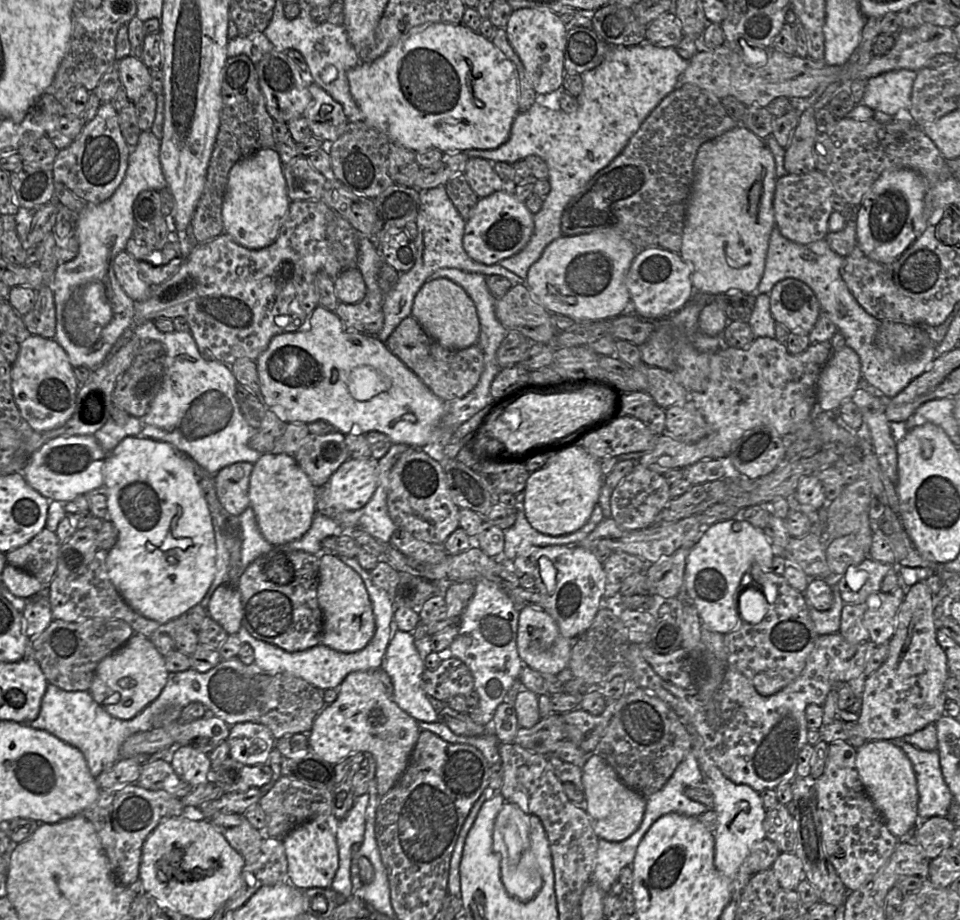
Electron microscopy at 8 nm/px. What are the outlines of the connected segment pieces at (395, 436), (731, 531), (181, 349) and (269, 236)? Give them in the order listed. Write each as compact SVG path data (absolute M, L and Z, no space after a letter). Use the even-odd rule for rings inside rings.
M317 306L309 322L309 328L304 331L282 333L274 336L268 347L256 360L260 381L260 399L265 406L275 413L280 420L291 424L309 424L315 421L328 422L334 430L343 435L367 434L370 431L381 432L388 436L392 444L405 444L410 448L421 449L433 443L447 443L454 431L444 431L441 419L444 415L445 403L438 398L400 359L393 355L386 344L376 336L367 336L345 328L340 318L332 311Z
M723 520L704 527L702 535L690 548L687 555L683 580L683 588L694 601L702 625L721 634L728 634L735 630L740 624L737 599L743 591L740 586L743 575L749 571L753 564L758 564L763 569L771 568L776 552L763 531L756 529L745 520Z
M146 321L131 327L134 337L145 342L156 340L163 344L165 355L164 379L161 389L150 404L143 418L129 416L125 424L116 424L111 418L95 432L94 437L102 449L109 454L124 438L143 436L148 439L160 440L171 444L177 450L190 457L199 466L212 475L222 468L239 462L254 464L261 453L249 447L249 439L255 429L246 422L236 398L237 381L230 367L223 362L203 359L190 332L159 331L153 321Z
M275 148L258 150L234 164L229 172L222 205L224 232L247 249L266 248L277 239L290 202L278 152Z

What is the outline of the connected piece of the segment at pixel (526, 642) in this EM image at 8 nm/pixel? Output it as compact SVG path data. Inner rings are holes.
M523 607L519 611L517 650L523 665L543 673L557 675L568 667L573 639L564 637L554 619L544 609Z

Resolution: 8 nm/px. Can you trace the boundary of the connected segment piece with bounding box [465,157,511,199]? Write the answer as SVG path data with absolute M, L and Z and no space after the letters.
M470 157L465 167L465 177L479 199L497 190L511 192L511 184L504 184L496 174L492 163L484 158Z

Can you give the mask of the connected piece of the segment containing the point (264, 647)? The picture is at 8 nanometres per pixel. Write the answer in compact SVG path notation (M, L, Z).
M336 551L327 555L337 556L344 564L351 567L363 580L371 600L375 618L375 634L371 641L361 650L356 652L340 652L319 643L309 649L296 652L287 652L273 644L258 640L251 636L243 625L236 633L242 643L249 644L254 652L254 665L268 675L278 673L291 674L304 679L319 690L338 689L348 674L355 671L374 671L381 668L387 647L392 638L392 632L397 629L394 621L394 603L388 592L373 584L369 571L363 569L356 558L339 556Z

